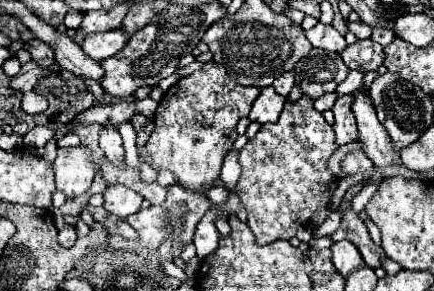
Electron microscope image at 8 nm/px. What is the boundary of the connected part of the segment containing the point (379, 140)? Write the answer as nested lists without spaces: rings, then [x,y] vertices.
[[[367,72],[363,76],[363,88],[355,92],[357,102],[353,104],[353,114],[359,124],[359,138],[363,150],[367,152],[367,156],[373,160],[377,168],[385,168],[391,164],[399,164],[399,154],[395,154],[391,146],[391,138],[383,130],[381,122],[377,120],[371,98],[365,94],[365,88],[369,88],[373,78],[377,78],[377,72]]]

